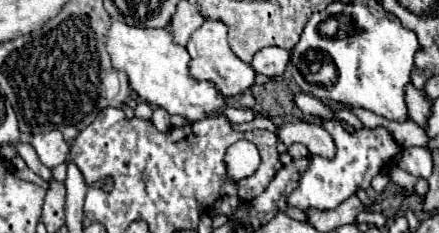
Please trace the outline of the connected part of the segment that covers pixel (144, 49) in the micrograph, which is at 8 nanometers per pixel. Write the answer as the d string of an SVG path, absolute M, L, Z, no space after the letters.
M112 19L108 33L108 53L112 57L114 69L128 75L130 89L148 105L162 107L170 115L182 115L188 121L200 121L226 105L224 97L210 81L196 81L188 75L190 55L184 47L172 43L168 29L130 27L118 19Z

